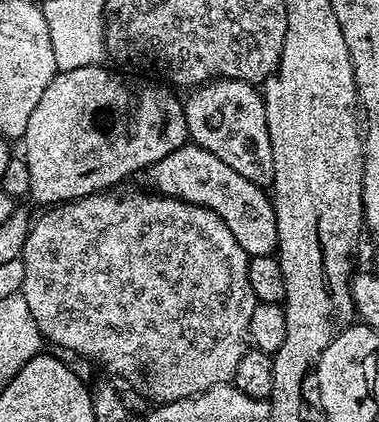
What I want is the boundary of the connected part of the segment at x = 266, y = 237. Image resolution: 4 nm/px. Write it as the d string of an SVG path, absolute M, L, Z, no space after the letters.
M185 144L153 163L150 173L151 189L155 193L165 198L181 198L184 202L213 210L230 228L230 232L234 232L234 240L238 240L238 244L242 244L252 258L277 253L280 241L276 209L272 206L271 197L261 187L246 180L246 176L238 176L230 164L222 164L214 152L195 144Z

